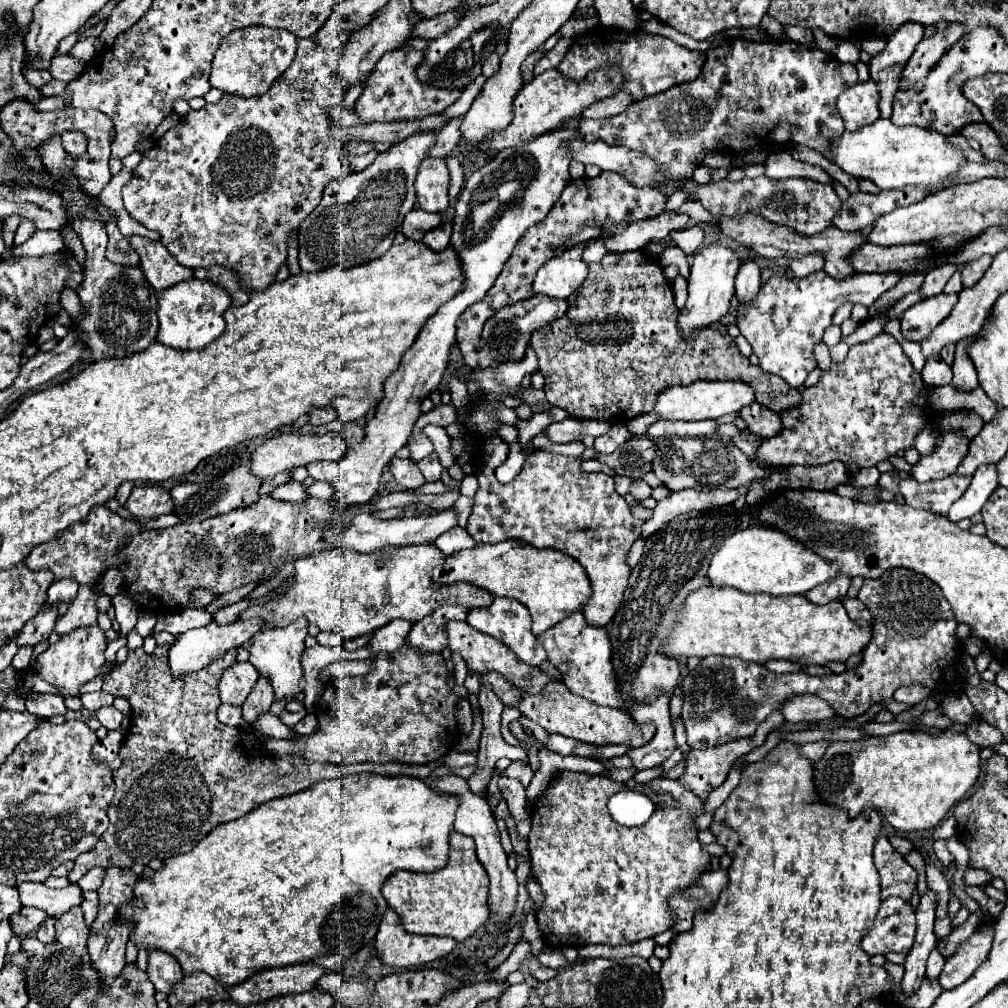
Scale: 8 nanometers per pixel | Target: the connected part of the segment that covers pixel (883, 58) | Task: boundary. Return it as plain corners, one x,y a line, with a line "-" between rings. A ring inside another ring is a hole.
904,23
898,31
888,39
886,49
876,55
870,63
870,77
878,85
880,93
880,117
888,119
892,115
894,91
898,89
898,81
902,75
902,67
914,53
914,47
924,39
924,27
920,23

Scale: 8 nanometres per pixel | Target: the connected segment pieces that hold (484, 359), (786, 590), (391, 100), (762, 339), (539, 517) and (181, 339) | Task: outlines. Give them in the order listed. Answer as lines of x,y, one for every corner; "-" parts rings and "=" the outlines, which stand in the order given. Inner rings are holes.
602,171
594,179
580,177
570,181
562,191
560,201
550,209
550,215
546,215
542,223
536,223
534,227
530,227
526,235
522,235
522,239
516,243
510,259
506,261
506,267
502,269
502,275
498,275
494,287
490,287
486,297
474,303
468,311
464,311
458,317
456,341
466,365
472,369
486,369
486,367
496,367
502,363
498,357
492,355
490,347
482,343
480,331
486,319
494,315
498,309
526,301
536,295
532,289
532,279
546,261
562,255
564,251
576,245
582,245
584,241
618,235
626,231
626,227
632,221
656,217
664,213
664,209
666,209
666,195
662,195
660,191
638,191
638,187
630,187
626,179
622,179
620,175
610,175
610,171
=
754,525
728,537
718,553
712,557
708,577
712,585
734,587
744,593
770,593
770,595
792,595
808,593
826,579
836,577
838,565
816,555
792,537
786,537
772,527
=
398,49
392,53
386,53
380,61
378,67
374,67
374,73
366,81
366,89
356,101
356,115
366,121
408,121
408,119
420,119
432,113
442,113
448,109
460,95
462,89
450,87
450,89
440,89
440,87
430,87
420,83
416,77
416,69
422,63
424,53
414,51
414,49
=
816,271
804,279
774,275
760,287
754,301
738,307
736,327
752,345
766,373
782,377
790,387
800,387
816,367
814,345
822,341
822,333
832,323
834,311
844,303
870,307
900,277
902,273
854,273
846,279
832,279
824,271
=
476,407
470,411
468,429
476,429
478,433
482,433
486,437
486,443
484,443
484,453
482,453
482,465
476,469
478,491
474,495
474,505
472,505
472,513
468,517
466,531
478,543
500,543
506,539
518,539
518,541
530,543
538,549
546,549
546,547
558,549
562,553
568,553
576,561
580,561
580,565
586,569
588,579
592,583
592,597
586,603
586,607
582,609
582,613
590,625
606,627
612,621
614,613
618,611
618,607
624,599
624,589
626,589
628,577
632,573
632,569
626,563
626,555
628,555
632,543
640,537
642,525
632,517
630,507
626,505
624,497
620,497
614,491
614,479
604,473
580,471
582,461
578,457
564,457
564,455
544,453
544,451
532,453
526,457
520,475
514,481
502,485
494,477
494,471
496,471
496,467
500,467
506,461
508,445
494,435
494,429
498,425
500,423
482,407
=
182,281
158,295
158,335
156,341
170,347
170,349
204,349
208,343
212,343
218,335
224,331
224,319
222,313
230,307
232,299
226,295
226,291
218,289
218,285
212,285
208,281

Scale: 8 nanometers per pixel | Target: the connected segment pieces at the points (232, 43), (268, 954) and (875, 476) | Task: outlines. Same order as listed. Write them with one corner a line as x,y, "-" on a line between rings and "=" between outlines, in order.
256,25
232,31
222,41
222,45
214,55
210,85
228,95
238,95
246,99
262,95
290,67
294,51
296,51
296,37
284,29
=
358,773
358,775
344,775
334,781
316,781
316,785
312,785
310,789
304,789
304,791
288,795
288,797
278,797
274,801
266,801
264,805
242,815
240,819
218,825
192,851
166,859
164,867
160,871
156,871
152,879
138,879
138,883
136,883
136,895
144,901
144,909
134,909
134,907
126,905
120,909
120,919
134,921
132,939
136,945
144,945
146,951
162,949
162,951
170,953
172,957
176,957
176,961
180,963
180,967
186,975
204,971
210,977
218,979
224,987
242,983
256,971
262,971
264,967
270,969
270,967
306,963
318,955
326,955
326,953
334,953
334,951
340,957
348,959
376,937
378,923
382,921
382,915
388,909
388,905
380,893
380,887
396,869
432,873
432,871
442,869
448,863
448,839
450,839
450,831
452,831
450,827
454,825
456,807
458,807
456,795
446,795
446,793
442,795
442,791
428,787
426,781
408,777
408,775
388,777
388,775
376,775
376,773
=
876,467
861,468
856,475
851,477
849,484
857,488
875,486
879,478
880,472

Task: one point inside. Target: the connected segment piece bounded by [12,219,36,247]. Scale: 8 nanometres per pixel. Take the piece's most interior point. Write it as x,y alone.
25,229

